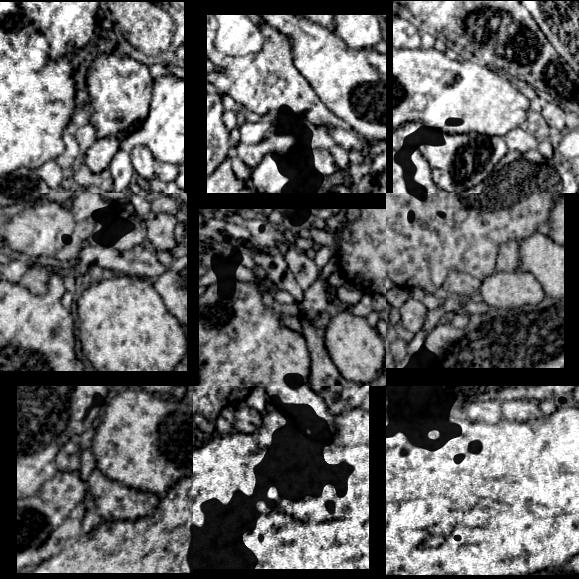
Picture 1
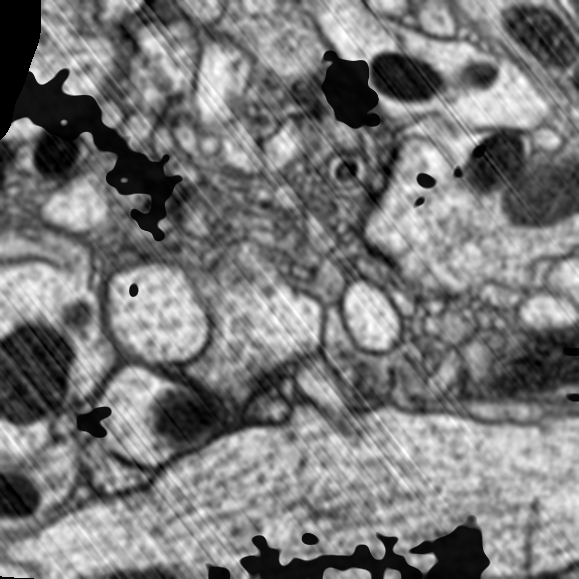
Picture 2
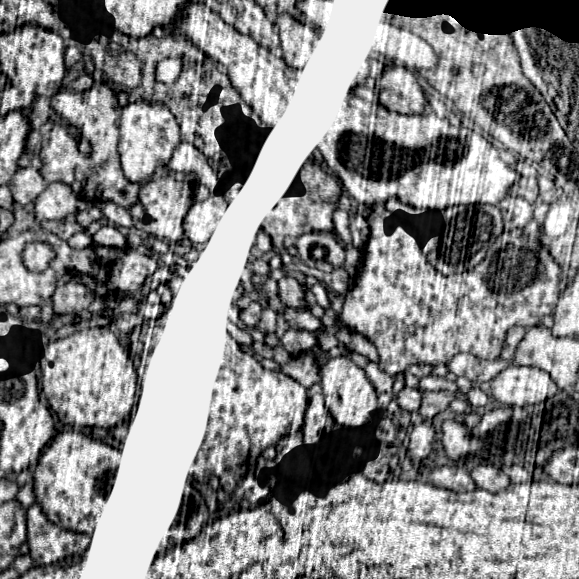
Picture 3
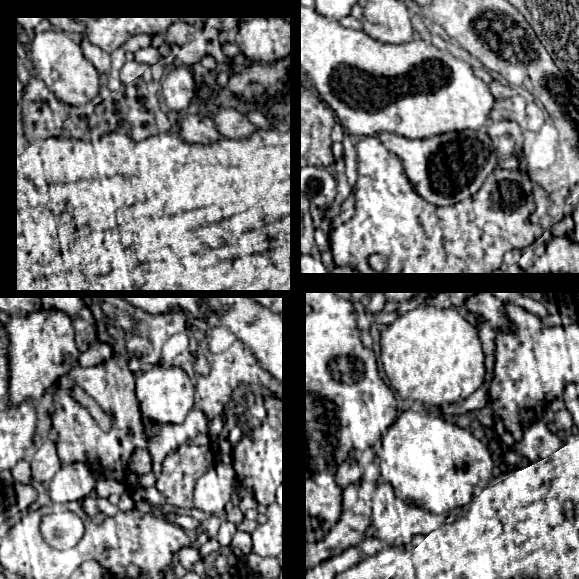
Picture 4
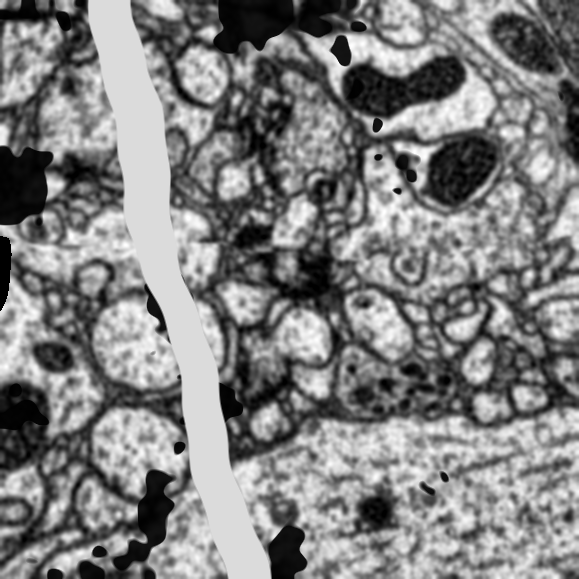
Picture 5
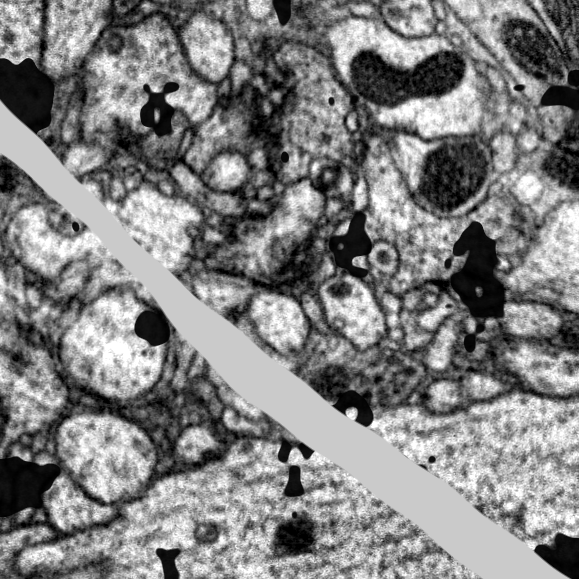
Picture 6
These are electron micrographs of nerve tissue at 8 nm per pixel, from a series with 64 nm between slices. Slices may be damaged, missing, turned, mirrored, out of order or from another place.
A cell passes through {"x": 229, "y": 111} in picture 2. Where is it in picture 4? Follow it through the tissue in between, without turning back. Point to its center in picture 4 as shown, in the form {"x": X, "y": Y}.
{"x": 165, "y": 395}

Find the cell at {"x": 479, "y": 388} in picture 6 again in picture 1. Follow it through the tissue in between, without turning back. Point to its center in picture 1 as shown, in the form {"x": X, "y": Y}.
{"x": 523, "y": 410}

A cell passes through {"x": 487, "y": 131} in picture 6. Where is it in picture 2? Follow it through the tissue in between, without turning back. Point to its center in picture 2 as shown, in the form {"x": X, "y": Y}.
{"x": 559, "y": 120}

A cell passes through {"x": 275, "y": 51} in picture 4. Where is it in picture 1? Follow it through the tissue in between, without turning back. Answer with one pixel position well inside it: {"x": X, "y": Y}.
{"x": 507, "y": 289}

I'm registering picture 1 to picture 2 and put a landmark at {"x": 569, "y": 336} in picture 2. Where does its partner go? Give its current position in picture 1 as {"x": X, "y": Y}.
{"x": 534, "y": 317}

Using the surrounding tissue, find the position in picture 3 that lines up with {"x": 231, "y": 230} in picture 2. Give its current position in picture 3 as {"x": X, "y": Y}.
{"x": 158, "y": 294}

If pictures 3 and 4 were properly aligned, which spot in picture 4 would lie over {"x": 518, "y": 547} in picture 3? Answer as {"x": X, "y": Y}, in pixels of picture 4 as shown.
{"x": 271, "y": 196}

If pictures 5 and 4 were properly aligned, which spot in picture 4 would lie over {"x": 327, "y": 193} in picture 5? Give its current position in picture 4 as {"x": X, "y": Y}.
{"x": 320, "y": 190}

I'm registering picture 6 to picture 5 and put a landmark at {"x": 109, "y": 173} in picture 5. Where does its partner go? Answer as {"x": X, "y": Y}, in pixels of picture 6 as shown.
{"x": 151, "y": 145}

